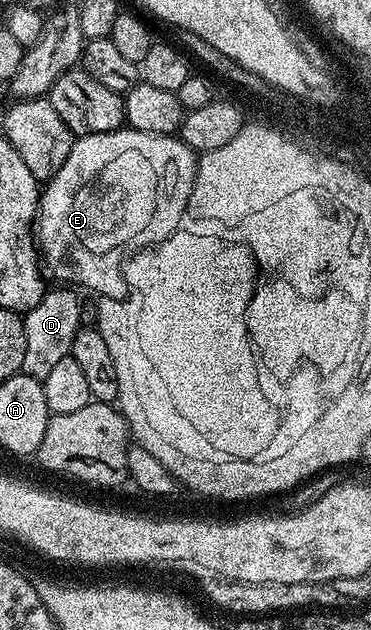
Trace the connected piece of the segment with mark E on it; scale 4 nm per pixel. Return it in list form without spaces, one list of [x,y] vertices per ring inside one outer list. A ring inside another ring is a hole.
[[[122,128],[111,132],[80,135],[74,141],[67,160],[63,160],[57,175],[44,183],[39,194],[35,219],[35,241],[39,247],[39,257],[44,269],[50,275],[53,273],[61,281],[58,283],[72,284],[77,288],[86,286],[87,289],[94,290],[95,293],[102,294],[105,298],[121,298],[124,294],[128,295],[130,288],[125,282],[122,268],[103,266],[101,270],[99,266],[95,266],[99,262],[97,254],[101,252],[105,254],[107,246],[111,246],[109,236],[119,234],[119,228],[123,228],[121,222],[131,220],[131,218],[141,218],[143,214],[155,214],[159,220],[157,224],[161,228],[169,228],[171,232],[171,226],[163,226],[163,222],[167,224],[167,216],[163,220],[159,212],[161,208],[159,202],[163,202],[163,194],[169,194],[163,190],[175,190],[177,188],[175,180],[189,178],[194,182],[198,161],[198,155],[194,150],[186,142],[182,142],[180,137],[172,134],[152,134]]]

